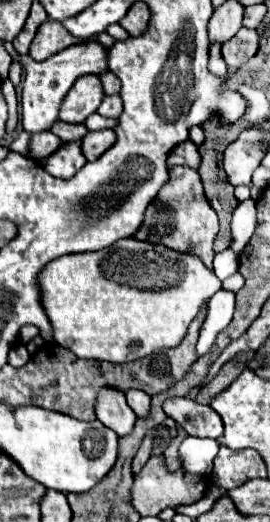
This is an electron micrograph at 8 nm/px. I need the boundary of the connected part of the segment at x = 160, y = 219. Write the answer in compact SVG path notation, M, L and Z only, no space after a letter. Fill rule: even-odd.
M187 140L185 144L179 144L171 154L169 154L169 166L171 168L171 178L169 184L165 184L157 196L157 200L147 208L145 222L137 232L137 240L147 240L153 244L163 244L173 250L181 252L193 252L197 254L207 268L211 268L213 262L213 240L219 232L219 222L217 214L209 206L203 194L203 184L199 180L199 174L195 172L201 164L199 148ZM189 166L189 168L185 168ZM193 168L193 170L191 170Z

